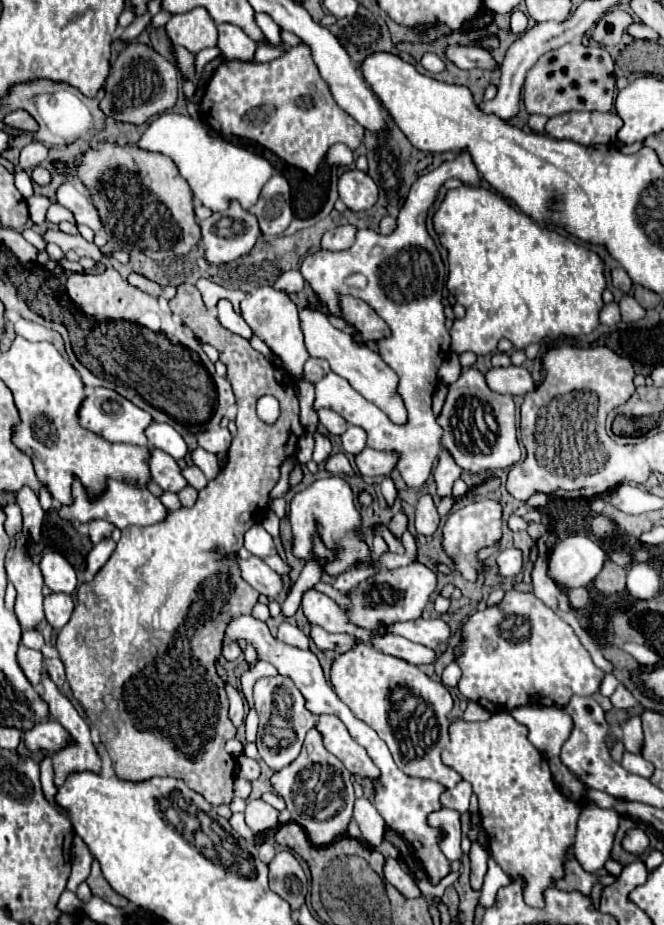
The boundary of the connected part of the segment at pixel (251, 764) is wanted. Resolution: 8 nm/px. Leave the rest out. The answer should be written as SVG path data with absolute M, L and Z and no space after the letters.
M239 757L239 777L247 779L247 781L253 781L259 777L259 763L255 759L249 759L249 757Z

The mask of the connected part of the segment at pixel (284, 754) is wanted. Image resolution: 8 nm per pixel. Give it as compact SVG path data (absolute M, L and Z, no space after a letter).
M283 675L257 679L255 709L259 713L259 733L257 733L259 755L273 771L279 771L299 755L305 733L315 725L315 715L305 709L303 695L299 693L299 689L295 689L295 685L291 685L291 679Z

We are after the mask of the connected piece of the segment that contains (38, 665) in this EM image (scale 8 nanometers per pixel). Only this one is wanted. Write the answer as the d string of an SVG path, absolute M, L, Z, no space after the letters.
M19 645L17 661L19 661L19 667L23 669L25 677L29 679L29 683L33 687L37 687L39 681L41 681L41 669L43 669L43 655L41 655L41 651L27 649L25 645Z

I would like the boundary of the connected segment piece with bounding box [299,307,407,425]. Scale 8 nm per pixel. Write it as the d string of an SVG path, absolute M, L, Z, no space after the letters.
M303 307L303 309L299 309L299 319L301 319L301 325L303 325L303 333L305 333L305 347L307 347L311 357L319 357L319 359L329 361L333 373L347 379L355 391L359 391L367 401L375 403L383 413L387 413L387 417L393 423L397 423L397 425L407 423L407 409L403 405L401 395L397 393L399 377L377 353L373 353L365 345L355 343L349 333L335 329L327 321L327 317L319 311L311 311L311 309Z

